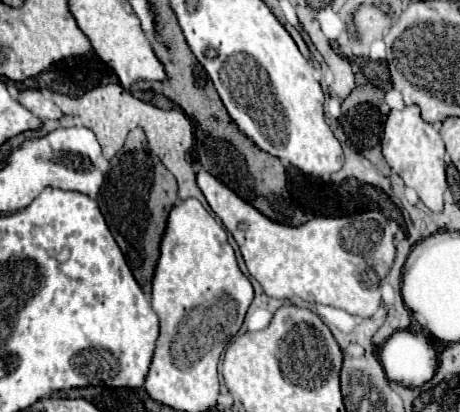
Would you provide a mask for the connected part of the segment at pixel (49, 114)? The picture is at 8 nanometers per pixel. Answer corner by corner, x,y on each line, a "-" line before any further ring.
37,89
21,90
19,102
42,121
61,119
62,112
53,102
49,89
45,89
44,93

